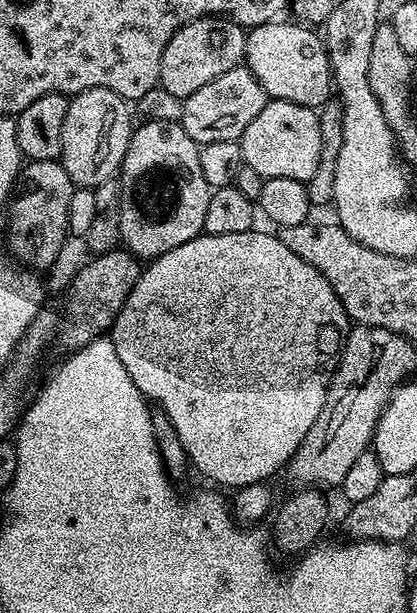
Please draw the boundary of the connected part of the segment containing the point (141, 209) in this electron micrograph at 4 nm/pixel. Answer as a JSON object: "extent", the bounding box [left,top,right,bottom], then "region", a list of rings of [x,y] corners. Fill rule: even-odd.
{"extent":[119,119,211,261],"region":[[[151,119],[142,122],[134,130],[119,172],[119,233],[124,250],[142,261],[152,261],[163,253],[171,253],[171,249],[179,249],[179,245],[204,232],[203,217],[207,217],[207,201],[211,189],[207,185],[207,177],[203,177],[203,168],[199,165],[200,152],[201,147],[191,141],[191,137],[187,137],[180,122]]]}

